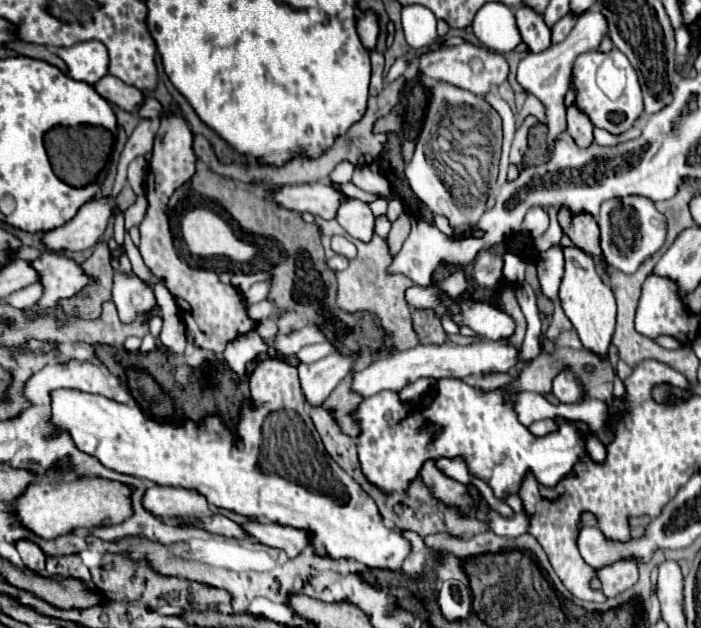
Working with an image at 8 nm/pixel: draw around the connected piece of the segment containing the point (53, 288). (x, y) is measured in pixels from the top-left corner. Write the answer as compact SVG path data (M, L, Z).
M43 252L39 260L31 262L31 266L41 274L41 284L45 286L45 294L33 308L29 308L29 314L35 308L45 310L53 306L57 300L73 296L89 282L89 278L83 276L83 272L79 270L79 264L61 254Z

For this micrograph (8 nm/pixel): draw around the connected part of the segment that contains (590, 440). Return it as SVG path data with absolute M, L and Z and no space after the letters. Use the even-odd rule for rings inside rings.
M583 434L583 440L585 440L585 446L587 446L587 454L595 460L595 462L603 462L605 460L605 446L603 442L593 436L593 434Z

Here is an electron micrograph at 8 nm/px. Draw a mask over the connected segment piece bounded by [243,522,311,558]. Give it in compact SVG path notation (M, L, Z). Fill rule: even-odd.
M249 522L243 528L251 536L255 536L261 544L285 550L289 558L299 556L311 544L311 534L307 534L307 530L295 530L291 526L265 524L265 522Z

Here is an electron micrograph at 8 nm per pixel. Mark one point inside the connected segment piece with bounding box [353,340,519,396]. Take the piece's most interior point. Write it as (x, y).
(446, 361)

